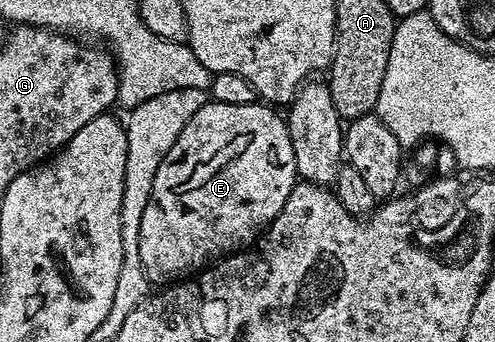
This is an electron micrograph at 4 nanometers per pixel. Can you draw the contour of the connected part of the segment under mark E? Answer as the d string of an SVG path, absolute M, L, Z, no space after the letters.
M212 99L206 100L195 115L191 115L191 123L183 127L179 139L175 139L175 147L167 151L159 171L155 173L155 187L151 187L151 199L147 203L147 211L143 211L143 219L139 225L139 257L143 259L143 271L147 279L154 286L168 287L182 279L188 279L201 272L202 269L252 246L257 238L269 228L269 224L283 211L283 203L287 203L287 195L298 183L297 164L295 163L295 147L291 147L291 135L286 118L281 117L276 108L265 103L251 105L234 105L232 103L219 103Z

